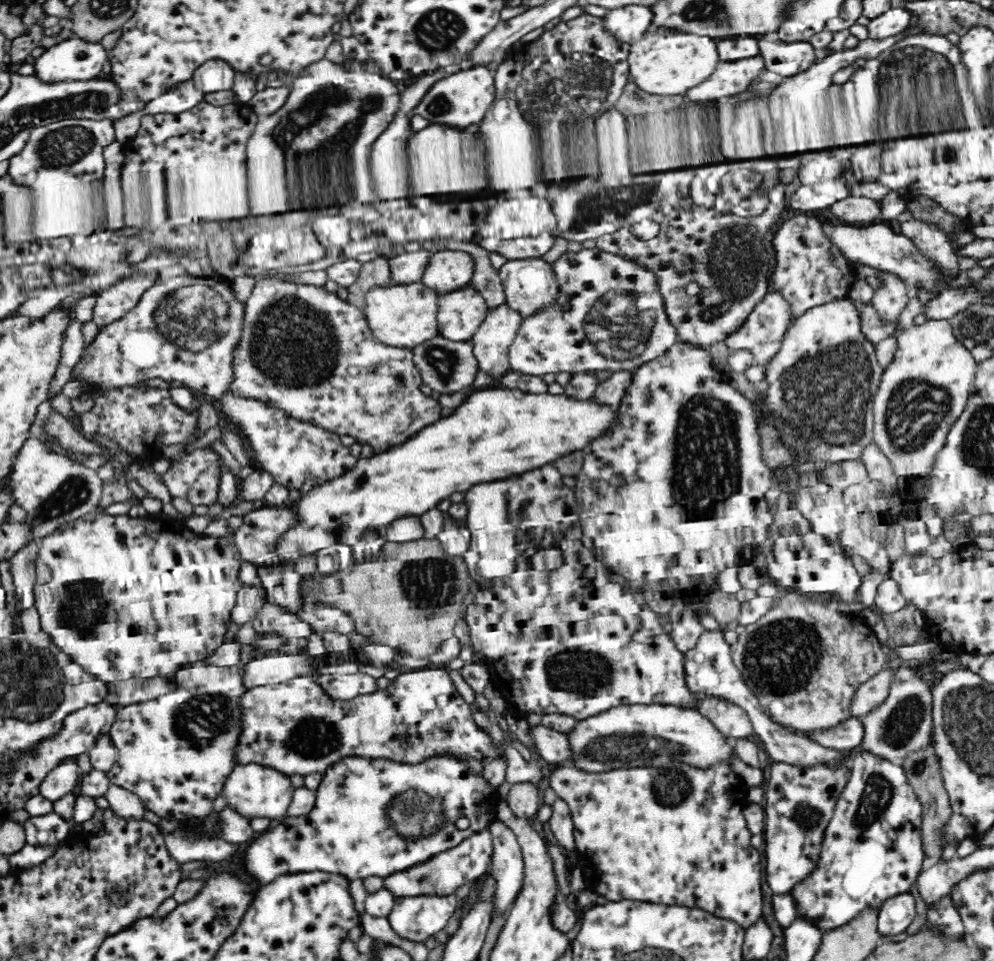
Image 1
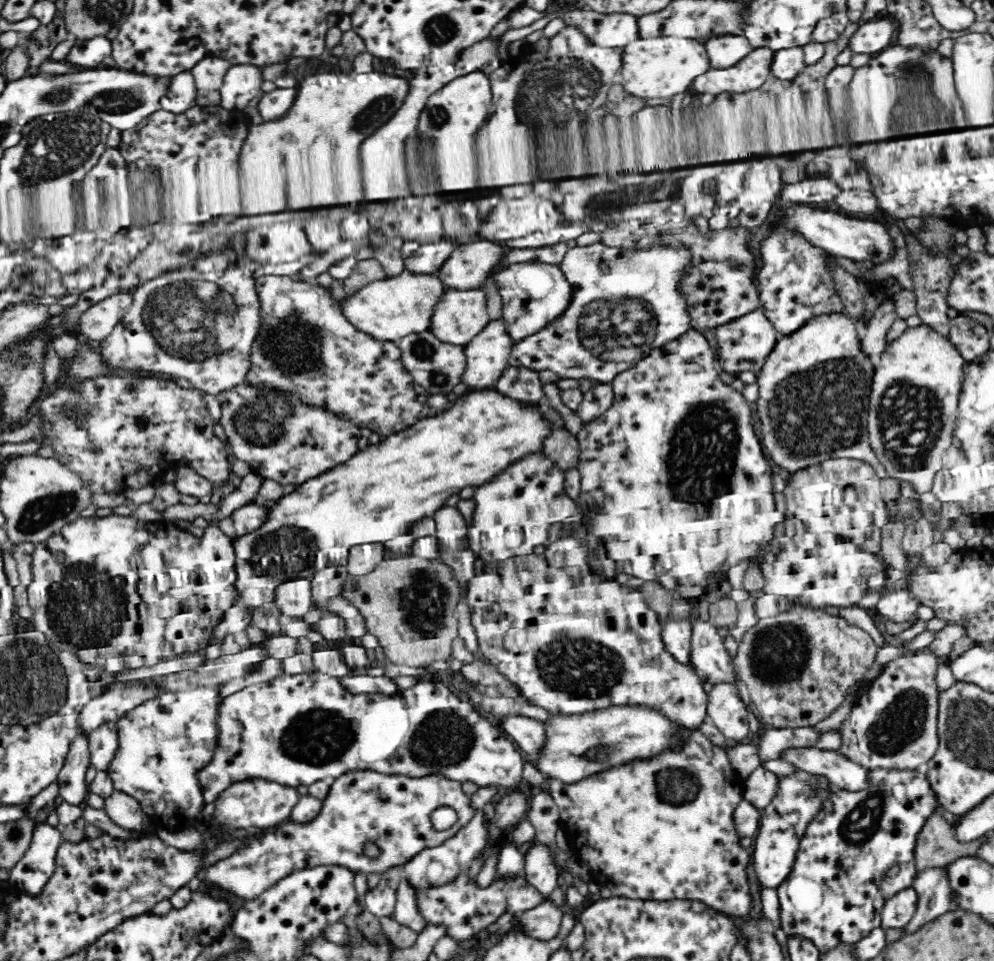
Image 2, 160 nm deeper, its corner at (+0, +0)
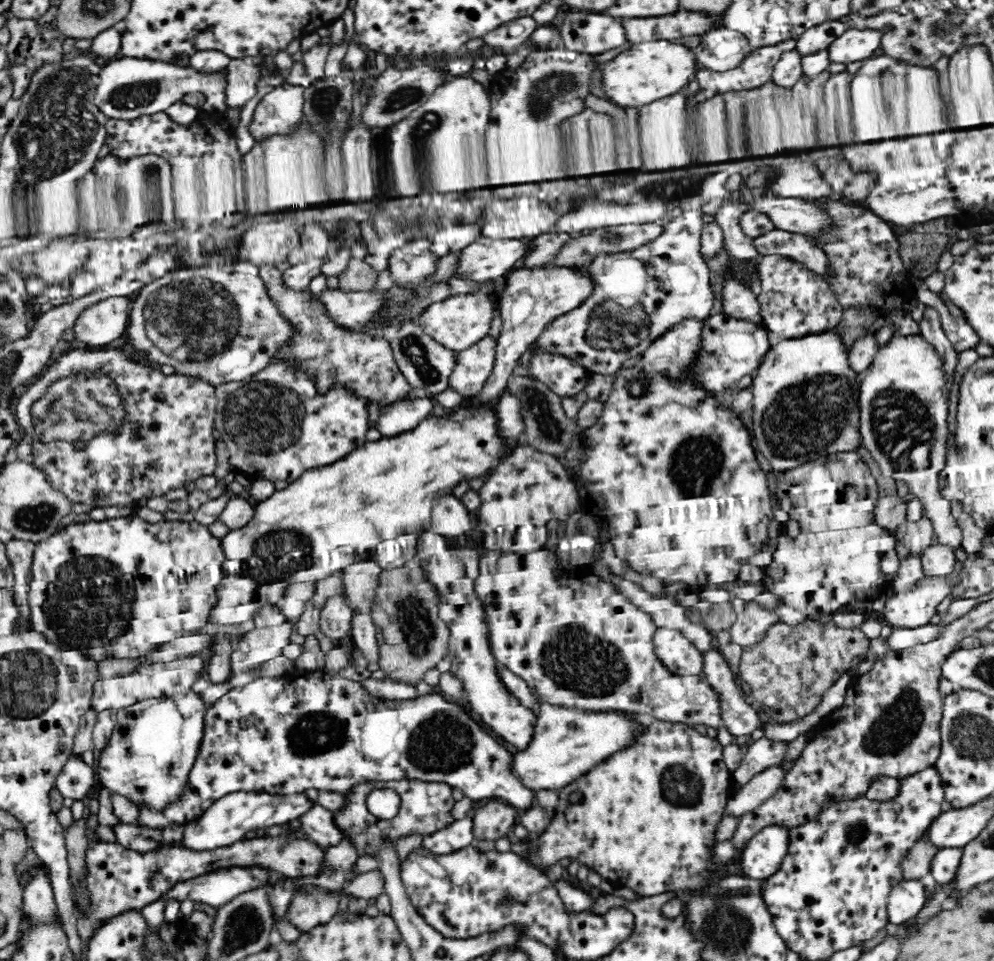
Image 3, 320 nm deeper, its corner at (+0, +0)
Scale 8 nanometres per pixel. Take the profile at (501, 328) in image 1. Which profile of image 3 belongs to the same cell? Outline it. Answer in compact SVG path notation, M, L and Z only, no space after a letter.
M488 334L468 348L456 352L457 364L450 374L451 388L471 398L482 391L492 376L497 344L497 338Z

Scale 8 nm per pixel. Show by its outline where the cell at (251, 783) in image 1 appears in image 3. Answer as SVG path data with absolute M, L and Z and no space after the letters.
M237 790L213 802L200 816L185 824L179 845L194 850L210 850L230 846L252 834L278 824L295 825L297 818L313 803L305 793L269 793L264 790Z

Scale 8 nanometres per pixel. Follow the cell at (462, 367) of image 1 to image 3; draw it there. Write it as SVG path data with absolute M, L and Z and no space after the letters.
M406 321L397 329L396 336L390 344L398 368L414 390L422 388L428 396L435 396L451 387L450 374L454 372L454 366L457 364L455 350L438 343L434 337L426 334L417 322Z

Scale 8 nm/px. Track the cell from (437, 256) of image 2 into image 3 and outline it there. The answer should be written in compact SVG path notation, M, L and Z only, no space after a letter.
M452 226L442 228L434 234L430 253L436 258L444 258L450 254L460 253L466 246L475 242L480 236L478 226Z

